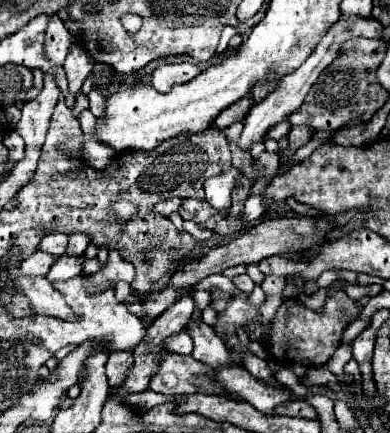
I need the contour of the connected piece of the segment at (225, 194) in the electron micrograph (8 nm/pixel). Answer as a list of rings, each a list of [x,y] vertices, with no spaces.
[[[231,168],[225,174],[219,174],[219,176],[205,180],[205,199],[213,208],[227,210],[231,206],[231,192],[235,188],[239,174],[241,172],[237,168]]]

